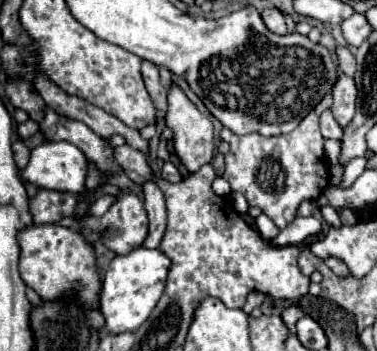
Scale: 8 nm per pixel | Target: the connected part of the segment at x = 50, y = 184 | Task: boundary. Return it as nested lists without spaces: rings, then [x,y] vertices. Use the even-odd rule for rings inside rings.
[[[45,141],[39,147],[35,147],[31,151],[31,159],[27,163],[27,169],[21,171],[23,179],[27,179],[29,183],[41,187],[41,189],[53,189],[53,191],[67,191],[67,193],[83,193],[87,191],[85,179],[87,179],[87,171],[89,171],[89,161],[83,155],[83,151],[79,147],[75,147],[73,143],[53,143],[53,141]]]

